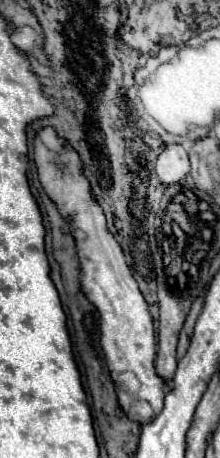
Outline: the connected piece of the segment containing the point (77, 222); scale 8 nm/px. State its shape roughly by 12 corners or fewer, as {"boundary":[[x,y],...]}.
{"boundary":[[36,134],[46,194],[72,216],[82,290],[130,420],[172,388],[148,304],[90,196],[78,154]]}

